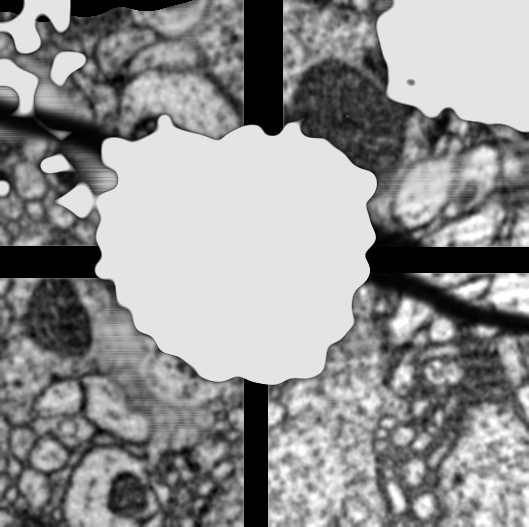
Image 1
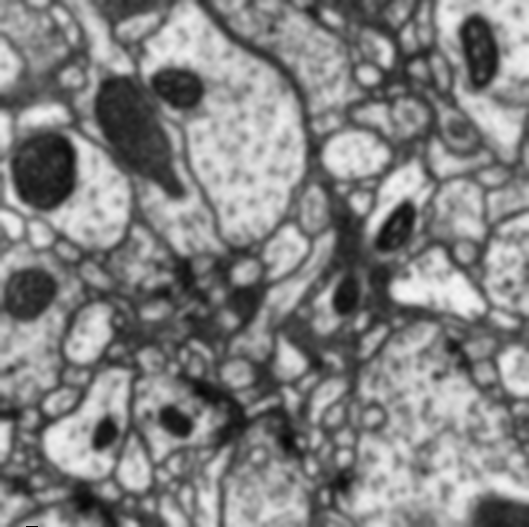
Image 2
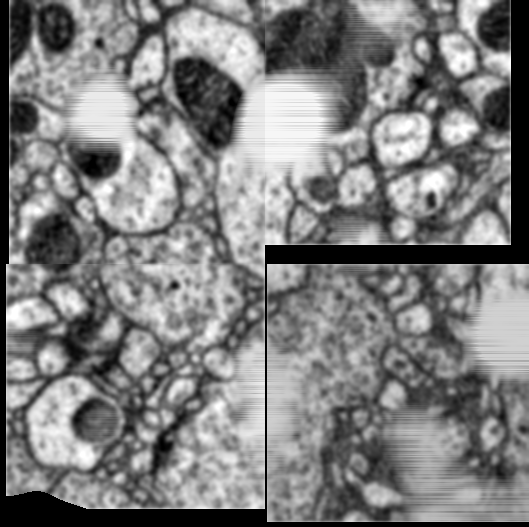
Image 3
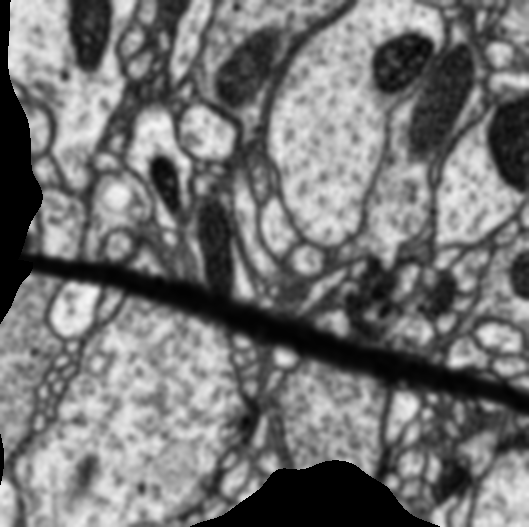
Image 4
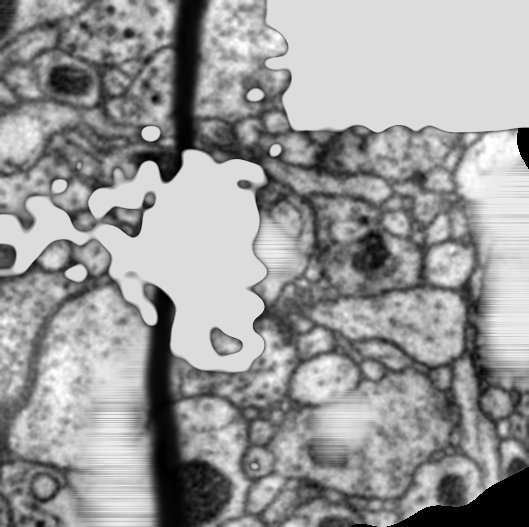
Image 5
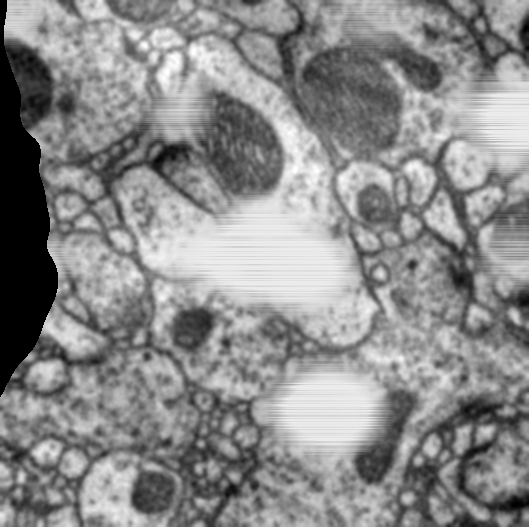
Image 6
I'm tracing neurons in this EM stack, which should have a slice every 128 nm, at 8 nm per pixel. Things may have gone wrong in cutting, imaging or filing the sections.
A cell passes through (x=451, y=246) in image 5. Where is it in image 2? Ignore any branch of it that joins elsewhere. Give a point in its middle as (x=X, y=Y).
(x=135, y=475)

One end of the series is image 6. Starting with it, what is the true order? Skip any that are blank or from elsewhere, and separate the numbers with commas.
6, 3, 1, 4, 2, 5

